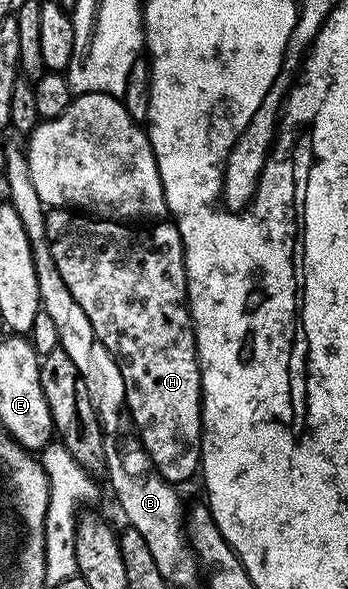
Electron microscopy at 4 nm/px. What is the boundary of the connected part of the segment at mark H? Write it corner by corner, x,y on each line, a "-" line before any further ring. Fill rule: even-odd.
55,208
47,212
46,223
52,258
61,278
88,315
97,344
103,345
118,360
124,375
126,406
142,440
142,448
148,451
163,479
171,483
188,480
199,472
202,459
202,370
198,367
194,320
190,317
186,296
186,260
178,226
150,223
145,227
131,227
121,221

